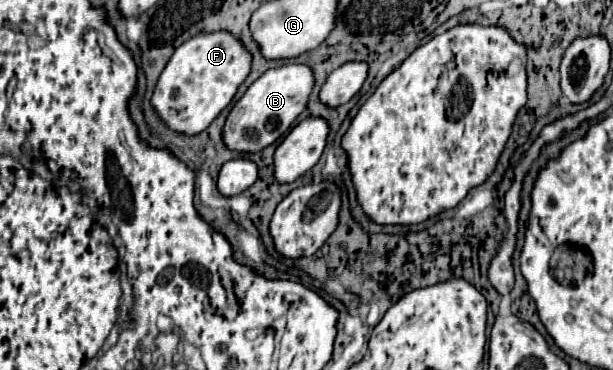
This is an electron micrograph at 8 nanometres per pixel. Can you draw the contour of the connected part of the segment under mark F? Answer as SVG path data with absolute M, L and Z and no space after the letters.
M226 31L196 35L182 43L166 63L158 77L150 105L172 131L198 135L220 115L224 107L230 105L240 83L250 73L250 59L252 57L242 43Z

